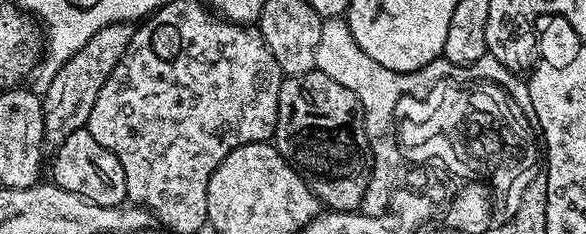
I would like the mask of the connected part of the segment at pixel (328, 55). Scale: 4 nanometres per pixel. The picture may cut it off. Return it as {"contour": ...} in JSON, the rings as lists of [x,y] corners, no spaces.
{"contour":[[[329,17],[324,20],[321,27],[321,43],[317,43],[315,69],[329,75],[329,79],[337,79],[337,83],[341,83],[341,87],[349,87],[349,91],[353,91],[353,95],[357,95],[357,99],[362,103],[363,122],[371,144],[373,169],[379,175],[386,175],[392,170],[390,144],[384,134],[388,116],[397,110],[398,101],[402,97],[409,96],[410,93],[420,92],[419,94],[422,94],[427,91],[428,81],[435,82],[435,77],[439,78],[441,82],[448,80],[449,77],[447,59],[442,55],[412,73],[389,71],[385,67],[381,67],[381,63],[373,63],[373,59],[369,59],[369,55],[365,55],[365,51],[361,51],[361,47],[357,47],[357,39],[353,39],[343,17]]]}

